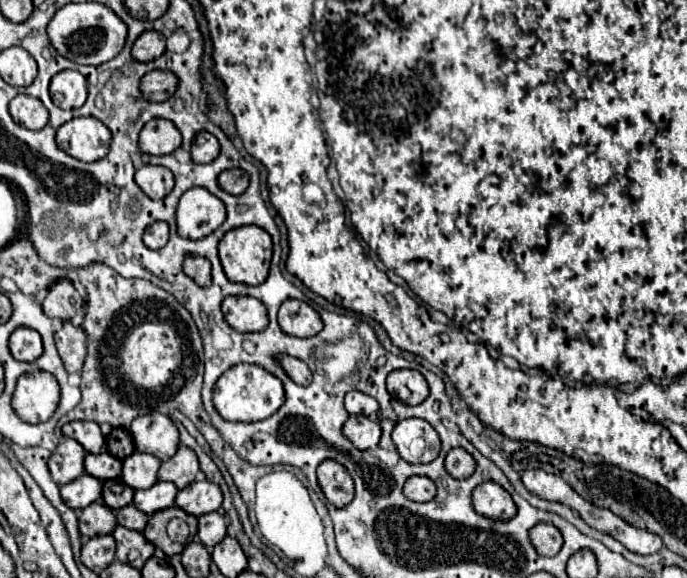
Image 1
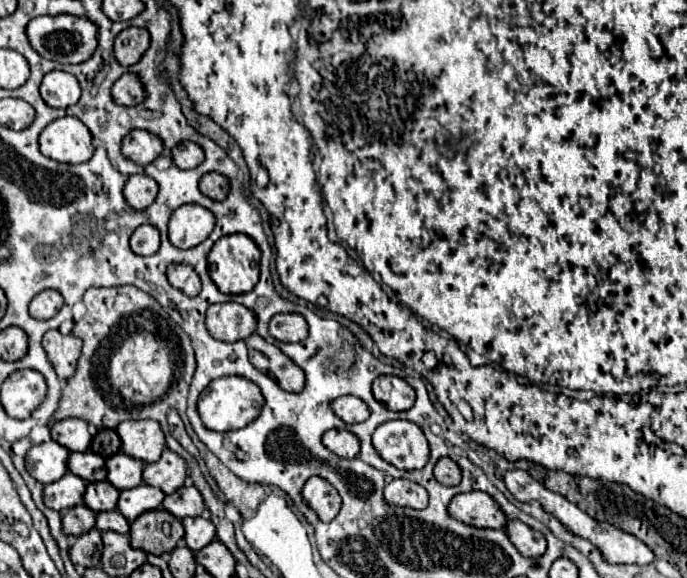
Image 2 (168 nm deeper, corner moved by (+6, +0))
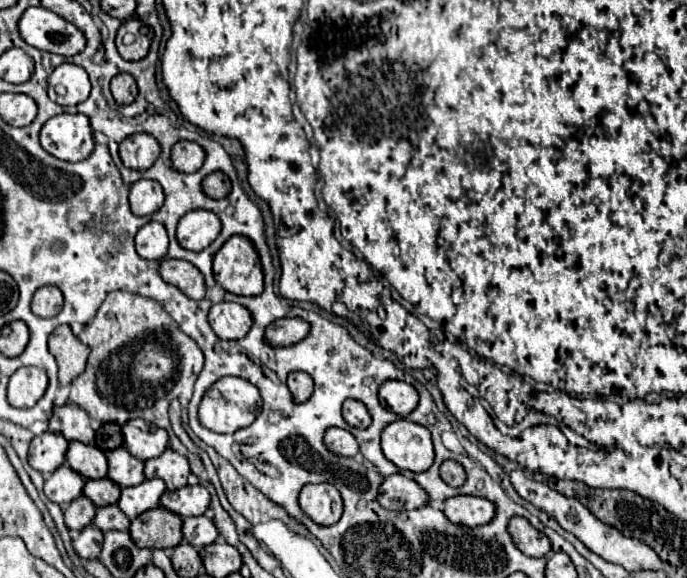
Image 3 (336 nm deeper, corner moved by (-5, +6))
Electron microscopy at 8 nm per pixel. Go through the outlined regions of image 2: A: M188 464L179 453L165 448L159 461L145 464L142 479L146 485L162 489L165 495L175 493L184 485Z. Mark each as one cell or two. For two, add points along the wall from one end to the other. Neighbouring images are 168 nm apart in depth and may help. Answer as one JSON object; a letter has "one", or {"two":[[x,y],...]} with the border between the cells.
{"A":"one"}

